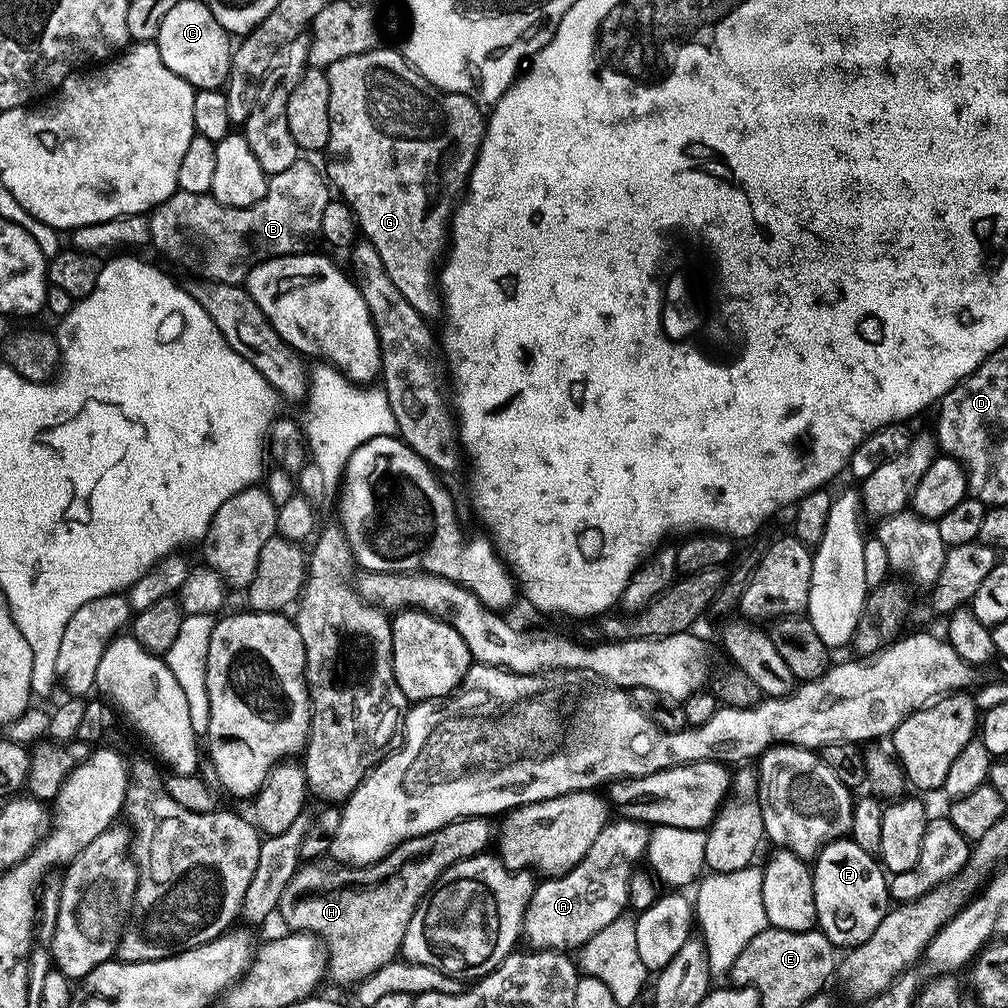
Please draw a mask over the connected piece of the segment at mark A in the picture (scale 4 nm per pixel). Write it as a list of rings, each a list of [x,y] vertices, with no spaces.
[[[619,819],[605,824],[578,866],[561,876],[541,879],[533,887],[522,929],[523,939],[528,939],[533,949],[579,950],[598,930],[625,915],[629,907],[628,883],[634,871],[632,863],[645,859],[650,828],[636,820]]]

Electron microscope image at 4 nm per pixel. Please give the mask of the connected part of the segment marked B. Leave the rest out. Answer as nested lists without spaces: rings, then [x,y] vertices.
[[[297,158],[290,170],[282,170],[277,176],[268,177],[266,194],[254,206],[249,208],[231,208],[222,206],[211,194],[173,191],[172,195],[155,205],[150,216],[153,245],[157,244],[166,252],[180,256],[184,248],[200,263],[200,268],[209,280],[240,284],[247,277],[253,264],[268,260],[272,256],[290,256],[299,254],[309,247],[312,239],[320,236],[322,210],[326,210],[330,199],[330,185],[325,173],[311,164],[311,159]]]

